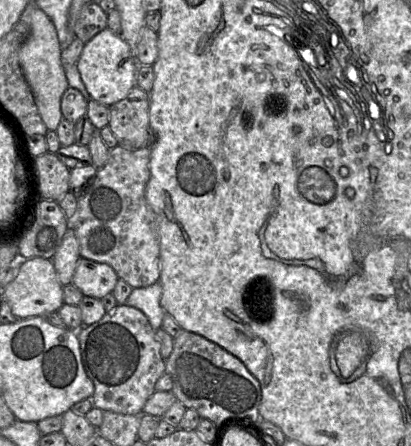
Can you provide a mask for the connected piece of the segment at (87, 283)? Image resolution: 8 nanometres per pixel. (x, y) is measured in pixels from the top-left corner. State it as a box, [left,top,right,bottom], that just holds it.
[72,257,119,299]

